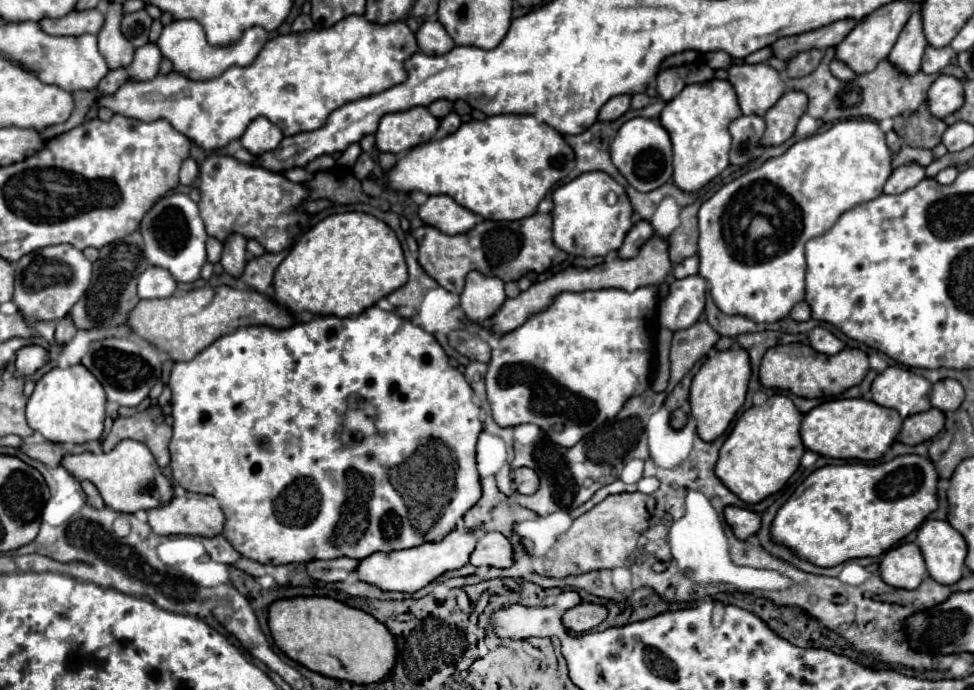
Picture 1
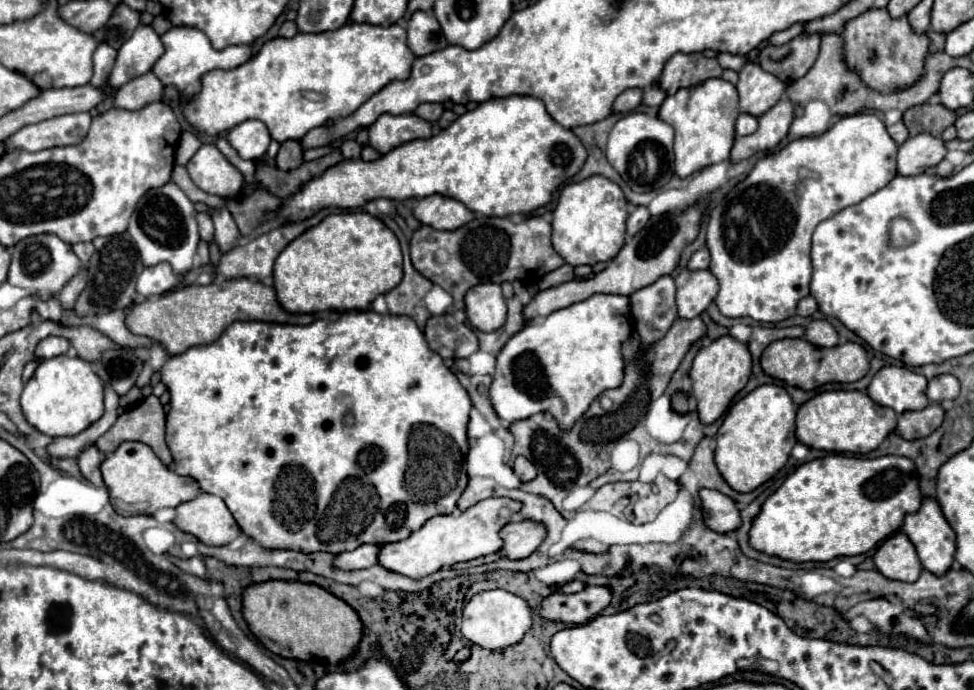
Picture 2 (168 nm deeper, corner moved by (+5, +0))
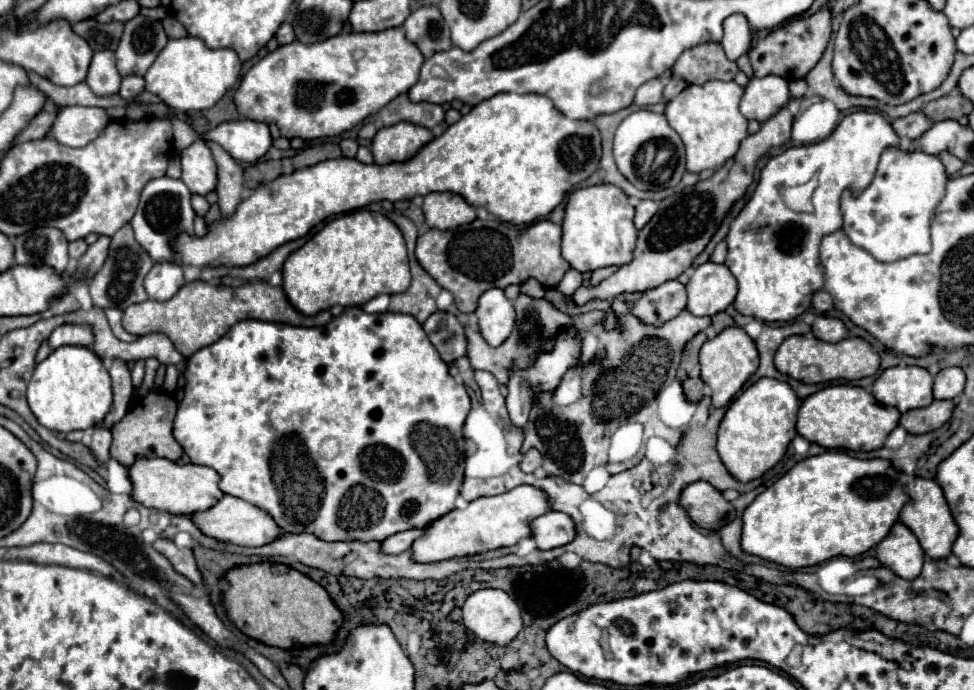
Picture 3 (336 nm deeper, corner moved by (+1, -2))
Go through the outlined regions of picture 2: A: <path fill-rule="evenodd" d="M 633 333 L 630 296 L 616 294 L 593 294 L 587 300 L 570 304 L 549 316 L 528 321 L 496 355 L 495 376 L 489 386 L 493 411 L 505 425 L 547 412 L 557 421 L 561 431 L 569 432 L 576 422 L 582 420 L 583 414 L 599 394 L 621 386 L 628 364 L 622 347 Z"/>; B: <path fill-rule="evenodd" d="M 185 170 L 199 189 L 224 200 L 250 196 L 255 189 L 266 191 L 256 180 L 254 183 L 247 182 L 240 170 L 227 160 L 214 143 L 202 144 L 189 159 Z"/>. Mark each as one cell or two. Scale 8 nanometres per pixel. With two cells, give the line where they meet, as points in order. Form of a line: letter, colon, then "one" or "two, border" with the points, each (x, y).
A: one
B: one

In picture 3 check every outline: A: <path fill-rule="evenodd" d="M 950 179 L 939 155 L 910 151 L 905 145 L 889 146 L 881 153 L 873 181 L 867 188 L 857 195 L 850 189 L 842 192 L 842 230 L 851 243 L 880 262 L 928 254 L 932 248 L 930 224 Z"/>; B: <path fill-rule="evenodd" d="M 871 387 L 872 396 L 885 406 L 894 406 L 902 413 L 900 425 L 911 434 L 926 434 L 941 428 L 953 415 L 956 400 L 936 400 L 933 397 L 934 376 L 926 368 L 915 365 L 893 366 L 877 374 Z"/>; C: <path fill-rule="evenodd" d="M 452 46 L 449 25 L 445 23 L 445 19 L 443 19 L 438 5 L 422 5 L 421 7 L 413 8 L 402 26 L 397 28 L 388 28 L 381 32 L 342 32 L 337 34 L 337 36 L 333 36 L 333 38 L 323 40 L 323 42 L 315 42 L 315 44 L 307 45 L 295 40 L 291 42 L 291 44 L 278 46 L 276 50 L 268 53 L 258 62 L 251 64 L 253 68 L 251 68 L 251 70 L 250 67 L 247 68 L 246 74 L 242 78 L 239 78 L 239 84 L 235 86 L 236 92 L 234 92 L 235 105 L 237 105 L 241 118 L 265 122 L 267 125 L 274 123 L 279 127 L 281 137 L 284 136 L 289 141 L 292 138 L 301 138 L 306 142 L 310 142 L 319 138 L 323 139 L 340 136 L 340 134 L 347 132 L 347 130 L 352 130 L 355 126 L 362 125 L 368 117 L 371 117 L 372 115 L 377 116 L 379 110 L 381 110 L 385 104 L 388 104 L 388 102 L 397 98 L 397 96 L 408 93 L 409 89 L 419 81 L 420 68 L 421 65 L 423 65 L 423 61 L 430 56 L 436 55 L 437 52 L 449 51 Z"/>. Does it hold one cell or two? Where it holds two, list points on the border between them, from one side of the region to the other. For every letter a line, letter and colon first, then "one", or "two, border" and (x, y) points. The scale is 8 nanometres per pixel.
A: one
B: two, border (934, 399), (923, 407), (909, 409), (902, 413)
C: two, border (402, 26), (406, 38), (425, 59)

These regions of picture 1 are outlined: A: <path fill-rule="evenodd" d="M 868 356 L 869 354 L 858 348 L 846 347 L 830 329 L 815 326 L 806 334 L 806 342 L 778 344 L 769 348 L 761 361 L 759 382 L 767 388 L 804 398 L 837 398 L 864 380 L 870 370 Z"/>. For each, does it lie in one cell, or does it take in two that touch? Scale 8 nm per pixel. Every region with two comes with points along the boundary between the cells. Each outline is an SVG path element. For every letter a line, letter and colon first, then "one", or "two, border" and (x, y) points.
A: two, border (806, 342), (821, 353), (828, 354), (836, 353), (845, 346)

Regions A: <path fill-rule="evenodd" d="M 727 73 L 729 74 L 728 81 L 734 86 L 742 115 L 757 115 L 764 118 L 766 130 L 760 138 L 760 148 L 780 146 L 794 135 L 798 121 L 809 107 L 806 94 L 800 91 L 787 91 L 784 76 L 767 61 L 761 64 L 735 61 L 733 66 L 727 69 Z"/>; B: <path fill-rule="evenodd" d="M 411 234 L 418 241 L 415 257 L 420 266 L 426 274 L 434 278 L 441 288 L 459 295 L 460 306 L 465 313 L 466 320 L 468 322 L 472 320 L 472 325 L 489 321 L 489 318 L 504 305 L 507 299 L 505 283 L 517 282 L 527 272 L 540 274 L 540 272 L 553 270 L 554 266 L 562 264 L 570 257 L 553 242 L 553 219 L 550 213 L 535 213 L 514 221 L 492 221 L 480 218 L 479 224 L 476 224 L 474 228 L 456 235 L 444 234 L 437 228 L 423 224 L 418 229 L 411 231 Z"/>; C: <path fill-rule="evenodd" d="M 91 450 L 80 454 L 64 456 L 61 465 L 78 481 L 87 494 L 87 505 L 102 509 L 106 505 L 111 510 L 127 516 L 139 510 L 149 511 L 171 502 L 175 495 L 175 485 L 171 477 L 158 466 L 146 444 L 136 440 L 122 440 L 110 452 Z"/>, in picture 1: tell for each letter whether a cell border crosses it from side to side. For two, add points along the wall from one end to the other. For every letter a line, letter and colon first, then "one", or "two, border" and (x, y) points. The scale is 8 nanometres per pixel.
A: two, border (787, 91), (763, 114), (763, 117)
B: two, border (504, 283), (498, 277), (483, 275), (473, 270), (466, 276), (460, 294)
C: two, border (80, 480), (88, 479), (93, 484), (99, 492), (104, 505)

